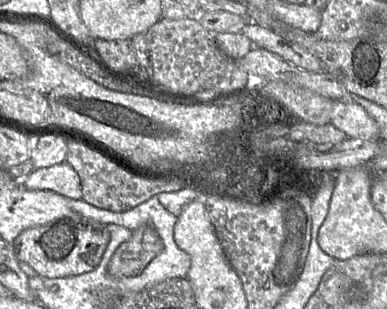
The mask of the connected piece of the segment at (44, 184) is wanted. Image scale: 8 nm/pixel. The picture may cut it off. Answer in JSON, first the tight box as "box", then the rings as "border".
{"box":[22,162,82,200],"border":[[[67,162],[33,169],[22,181],[27,190],[52,191],[74,200],[82,199],[80,177]]]}

